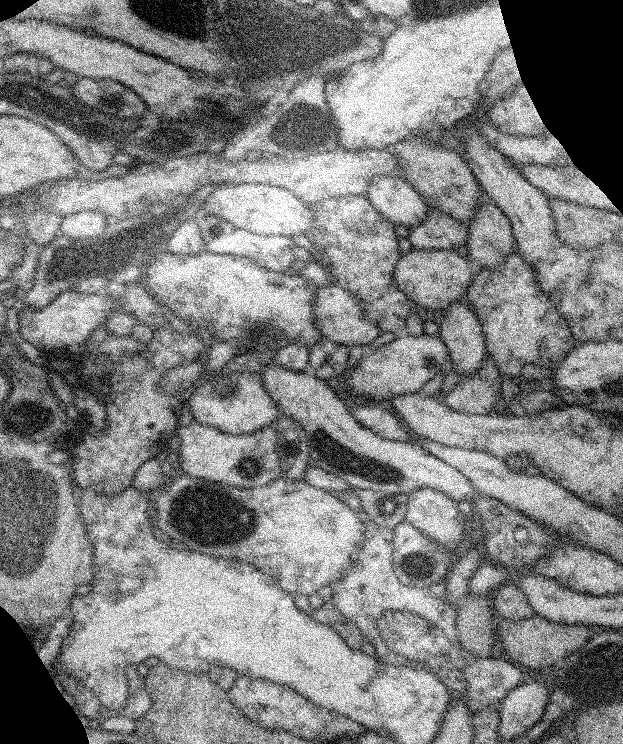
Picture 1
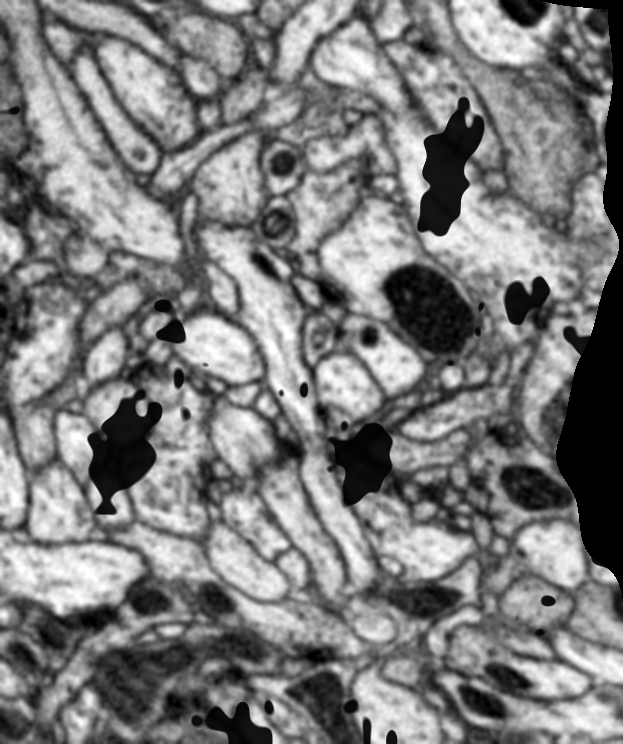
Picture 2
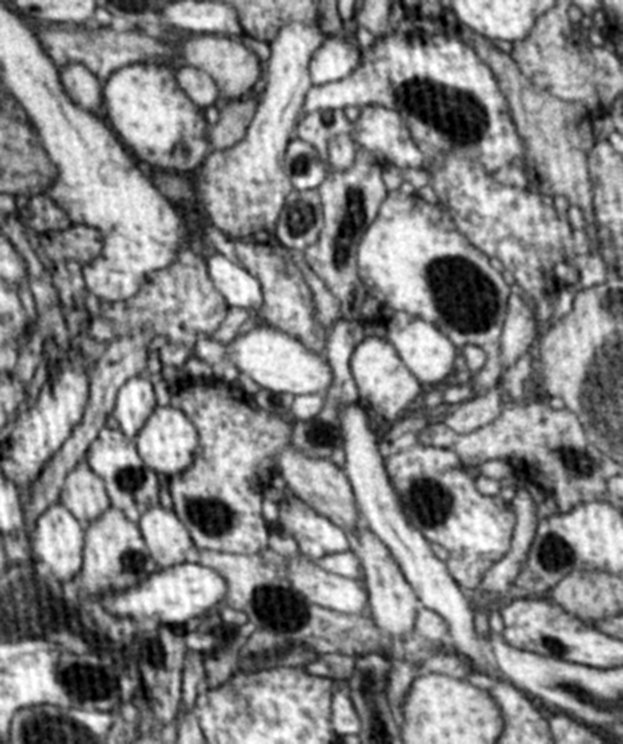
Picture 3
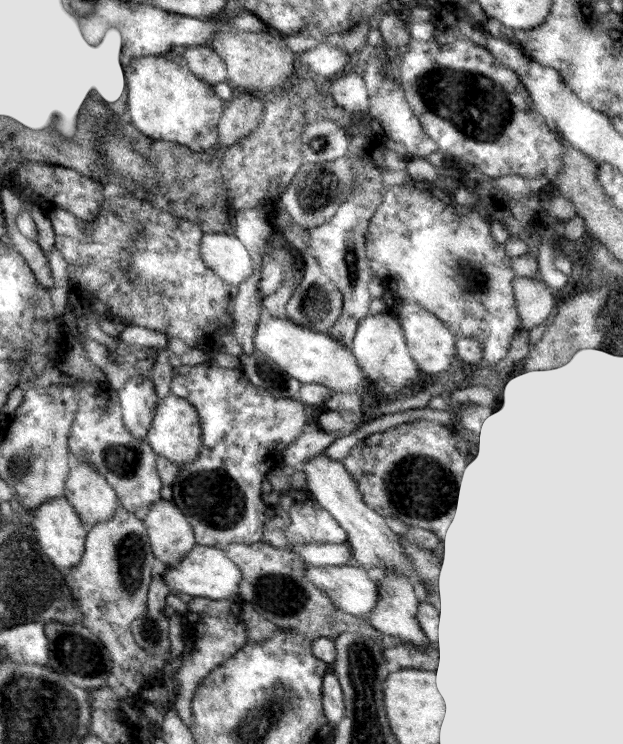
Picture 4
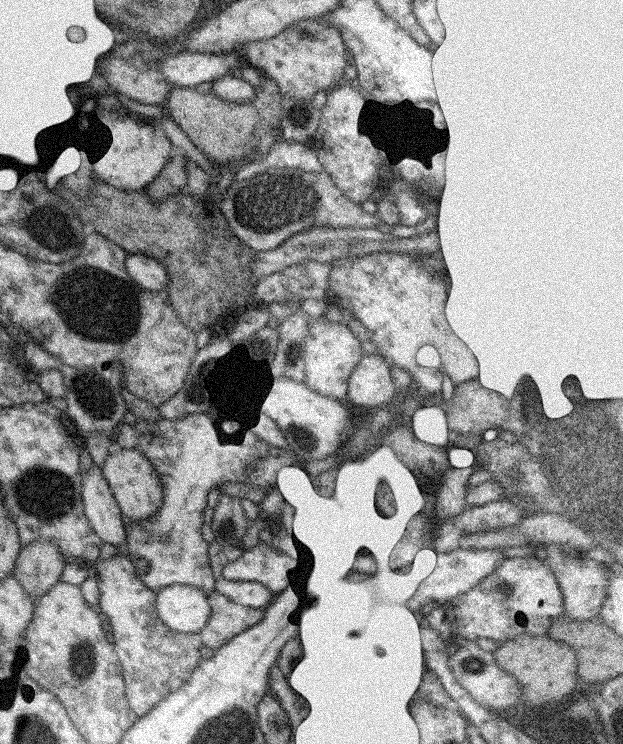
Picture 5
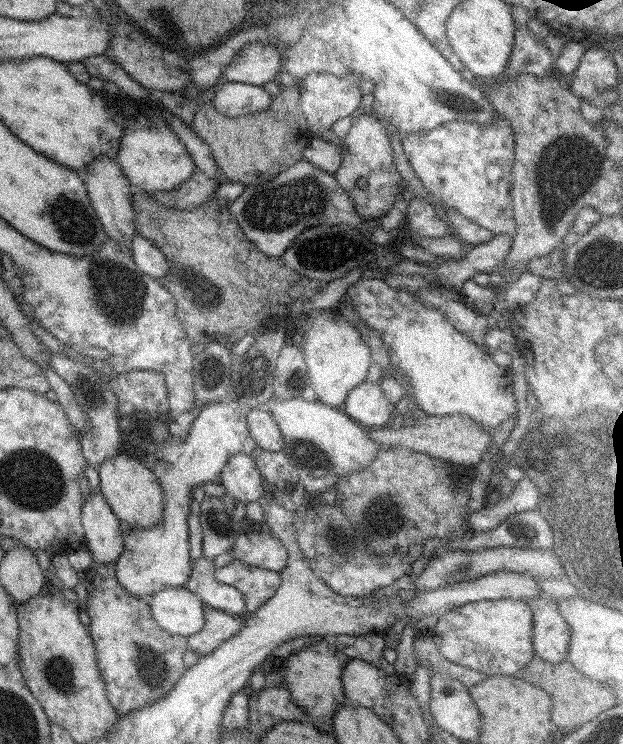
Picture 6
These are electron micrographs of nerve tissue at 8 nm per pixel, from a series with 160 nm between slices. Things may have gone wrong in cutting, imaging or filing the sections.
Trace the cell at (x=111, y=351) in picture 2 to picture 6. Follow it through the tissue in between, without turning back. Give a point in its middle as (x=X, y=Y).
(x=104, y=539)

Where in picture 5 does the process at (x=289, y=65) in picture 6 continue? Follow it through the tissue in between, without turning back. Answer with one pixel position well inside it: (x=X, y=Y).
(x=394, y=68)

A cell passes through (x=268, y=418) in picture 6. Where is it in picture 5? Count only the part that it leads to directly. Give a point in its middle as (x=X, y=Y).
(x=269, y=430)

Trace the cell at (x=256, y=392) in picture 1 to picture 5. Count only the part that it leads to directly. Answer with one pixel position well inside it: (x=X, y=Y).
(x=331, y=352)

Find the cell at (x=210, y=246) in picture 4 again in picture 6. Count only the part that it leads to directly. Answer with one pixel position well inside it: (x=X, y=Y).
(x=148, y=258)

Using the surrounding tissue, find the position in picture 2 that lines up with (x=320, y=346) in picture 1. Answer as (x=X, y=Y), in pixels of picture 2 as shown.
(x=245, y=401)

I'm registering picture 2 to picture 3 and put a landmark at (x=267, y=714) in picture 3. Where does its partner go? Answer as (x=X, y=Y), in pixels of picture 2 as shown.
(x=193, y=705)

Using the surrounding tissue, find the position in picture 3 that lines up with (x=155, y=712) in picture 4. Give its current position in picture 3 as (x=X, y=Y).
(x=161, y=732)

